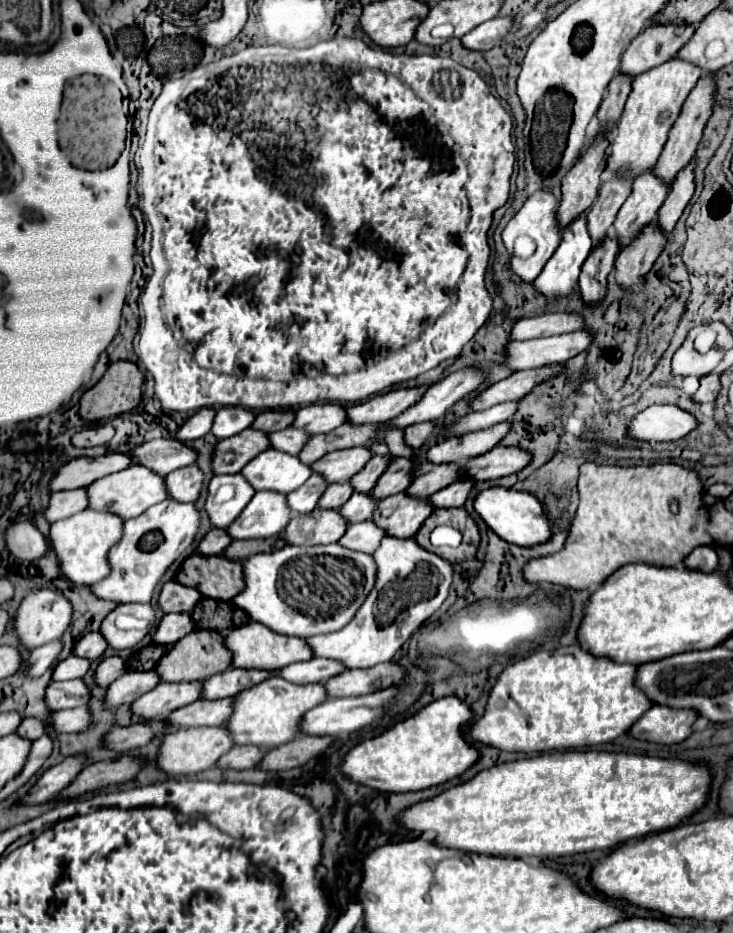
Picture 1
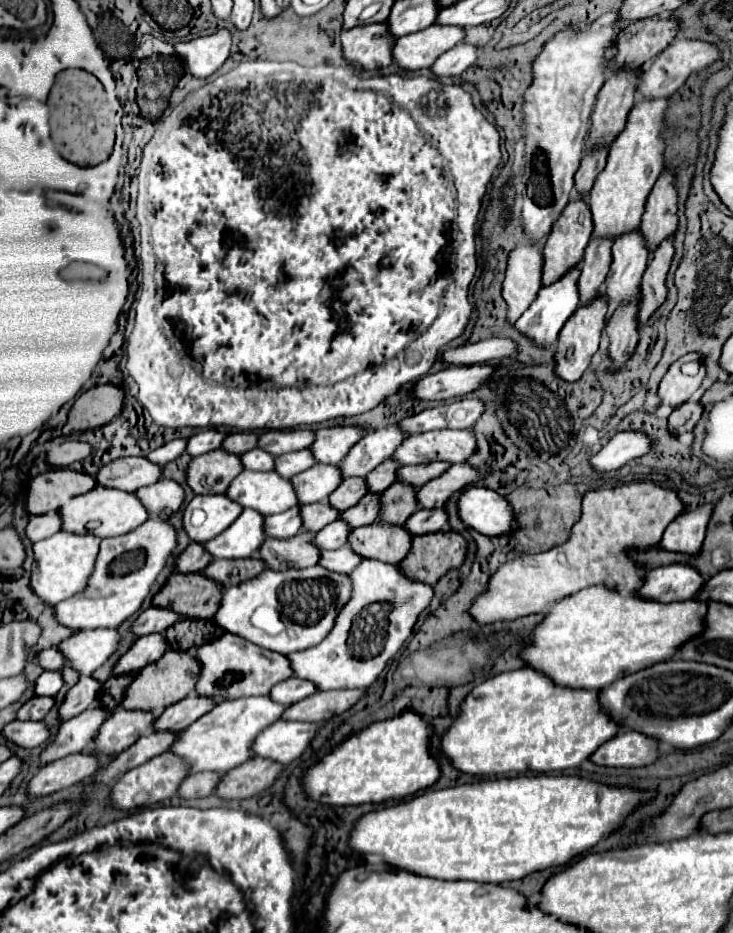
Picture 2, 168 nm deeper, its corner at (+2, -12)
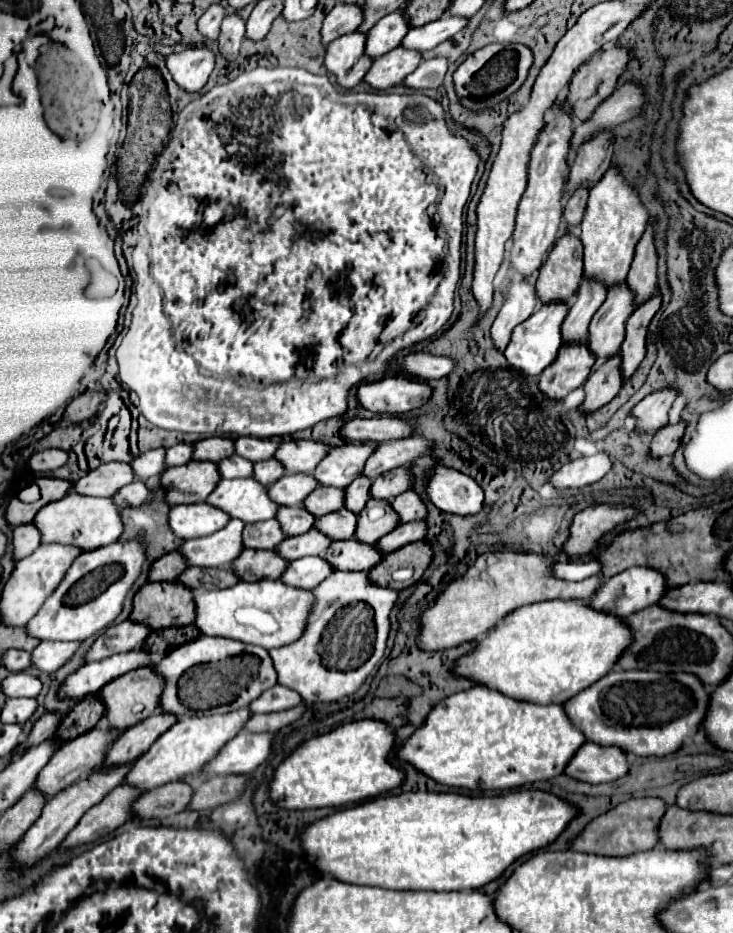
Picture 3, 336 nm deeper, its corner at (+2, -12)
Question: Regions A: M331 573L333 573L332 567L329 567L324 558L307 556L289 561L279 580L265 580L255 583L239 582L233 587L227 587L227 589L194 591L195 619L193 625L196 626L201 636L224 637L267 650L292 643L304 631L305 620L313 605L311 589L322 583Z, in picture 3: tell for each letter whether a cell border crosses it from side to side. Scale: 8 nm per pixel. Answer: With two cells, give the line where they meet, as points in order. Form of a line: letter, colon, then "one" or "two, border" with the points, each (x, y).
A: two, border (278, 580), (290, 586), (310, 590)

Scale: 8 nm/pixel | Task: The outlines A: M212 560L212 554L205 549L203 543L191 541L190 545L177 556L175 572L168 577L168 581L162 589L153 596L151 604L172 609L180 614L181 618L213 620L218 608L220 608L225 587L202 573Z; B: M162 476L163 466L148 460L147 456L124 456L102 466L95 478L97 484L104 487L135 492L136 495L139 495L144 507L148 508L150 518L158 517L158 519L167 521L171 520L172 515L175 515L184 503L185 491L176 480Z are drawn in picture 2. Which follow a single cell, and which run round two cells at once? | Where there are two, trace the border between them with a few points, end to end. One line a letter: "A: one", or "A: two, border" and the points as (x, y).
A: two, border (174, 572), (188, 572), (201, 572)
B: two, border (162, 477), (151, 485), (142, 486), (135, 492)

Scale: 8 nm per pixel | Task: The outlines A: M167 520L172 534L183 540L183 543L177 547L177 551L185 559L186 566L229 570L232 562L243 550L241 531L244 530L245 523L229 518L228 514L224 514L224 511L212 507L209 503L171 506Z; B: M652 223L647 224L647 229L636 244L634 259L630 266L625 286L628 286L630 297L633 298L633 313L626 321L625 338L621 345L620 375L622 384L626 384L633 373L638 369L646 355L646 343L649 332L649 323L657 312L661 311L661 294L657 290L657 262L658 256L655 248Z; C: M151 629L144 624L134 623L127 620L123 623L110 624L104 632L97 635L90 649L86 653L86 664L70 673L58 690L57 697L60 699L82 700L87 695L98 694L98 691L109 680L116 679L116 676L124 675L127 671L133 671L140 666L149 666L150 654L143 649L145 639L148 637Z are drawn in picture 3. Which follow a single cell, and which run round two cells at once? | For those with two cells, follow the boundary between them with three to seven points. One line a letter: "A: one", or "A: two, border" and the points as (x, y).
A: two, border (231, 520), (210, 534), (183, 540)
B: two, border (657, 291), (648, 301), (634, 309)
C: two, border (142, 646), (140, 645), (132, 650), (119, 652), (86, 663)

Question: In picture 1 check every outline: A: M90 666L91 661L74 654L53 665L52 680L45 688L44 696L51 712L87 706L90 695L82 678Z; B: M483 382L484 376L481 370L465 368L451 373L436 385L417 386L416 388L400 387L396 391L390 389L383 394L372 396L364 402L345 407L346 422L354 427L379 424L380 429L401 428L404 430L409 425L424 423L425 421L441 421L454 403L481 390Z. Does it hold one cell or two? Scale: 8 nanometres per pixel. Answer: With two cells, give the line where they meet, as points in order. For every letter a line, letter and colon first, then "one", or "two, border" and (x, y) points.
A: two, border (81, 678), (66, 679), (52, 680)
B: two, border (428, 386), (412, 405), (380, 425)

